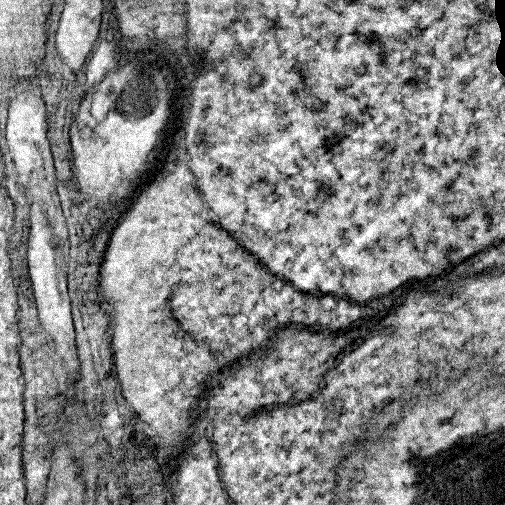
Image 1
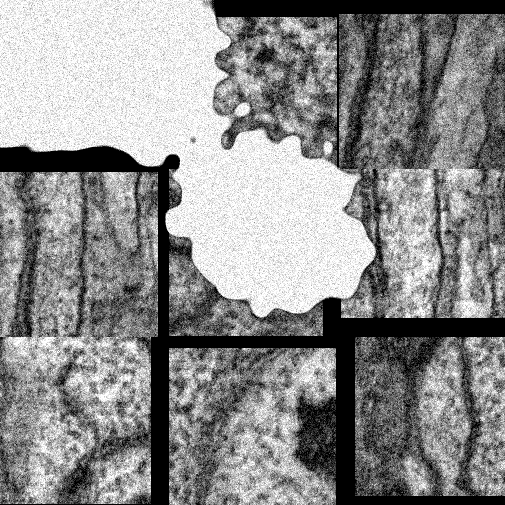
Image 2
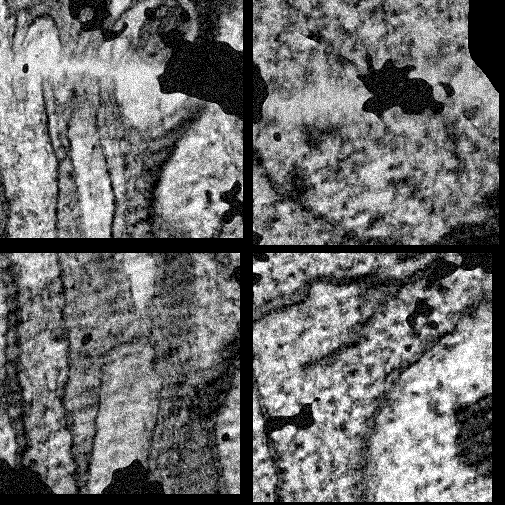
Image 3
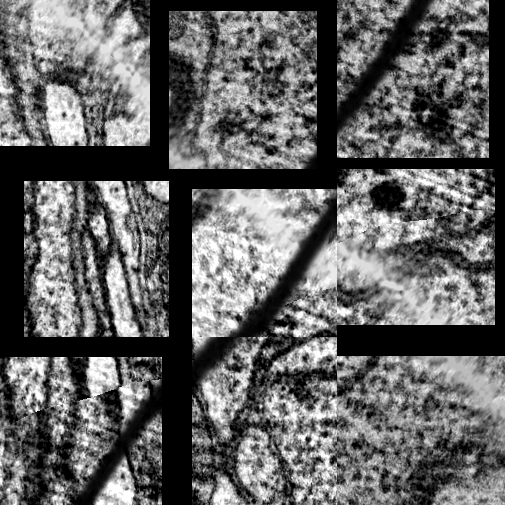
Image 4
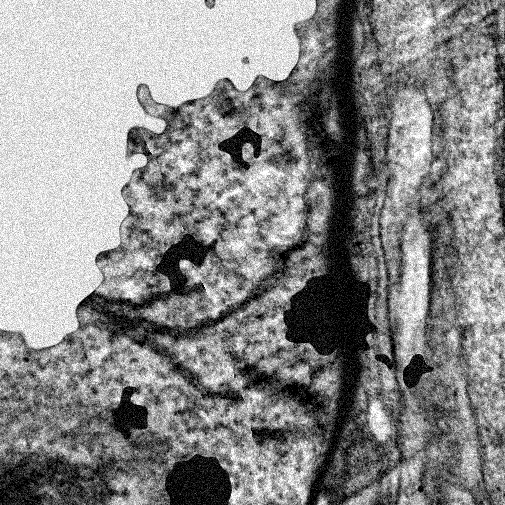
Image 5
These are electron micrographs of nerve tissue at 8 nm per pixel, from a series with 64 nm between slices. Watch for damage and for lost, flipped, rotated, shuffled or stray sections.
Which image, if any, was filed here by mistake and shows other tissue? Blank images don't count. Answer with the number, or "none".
none

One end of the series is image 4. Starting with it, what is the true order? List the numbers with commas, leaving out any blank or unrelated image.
4, 5, 1, 2, 3

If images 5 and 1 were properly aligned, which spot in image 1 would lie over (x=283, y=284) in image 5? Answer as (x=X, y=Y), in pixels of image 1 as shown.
(x=237, y=260)

